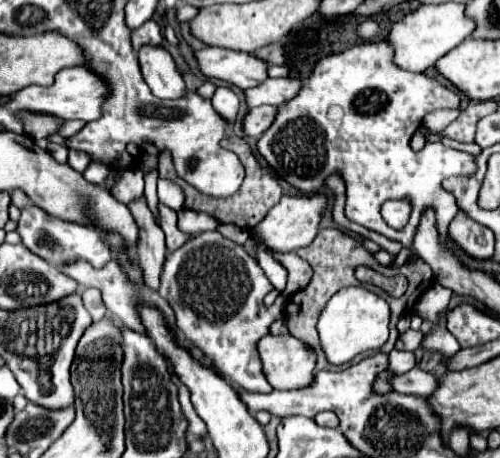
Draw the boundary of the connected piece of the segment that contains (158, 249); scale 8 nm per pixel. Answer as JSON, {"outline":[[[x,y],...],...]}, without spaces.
{"outline":[[[145,196],[129,202],[129,208],[131,208],[131,214],[133,214],[137,226],[139,226],[137,260],[141,264],[143,282],[151,290],[157,290],[159,288],[159,274],[161,274],[165,254],[167,254],[165,234],[163,234],[161,226],[155,222],[155,216],[147,206]]]}

